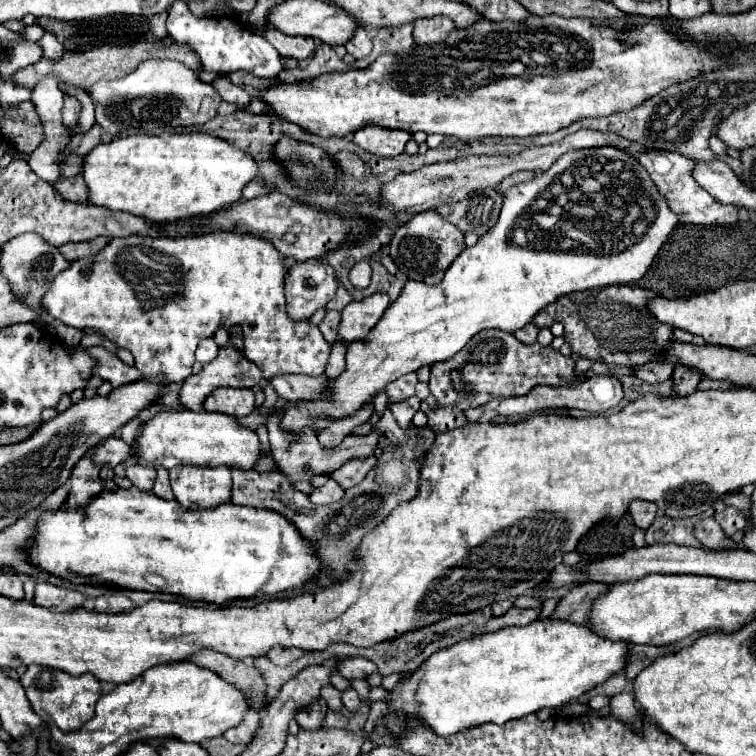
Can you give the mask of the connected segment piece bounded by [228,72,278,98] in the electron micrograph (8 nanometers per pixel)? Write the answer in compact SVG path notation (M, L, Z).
M234 72L234 74L228 74L230 82L236 84L236 86L242 86L250 92L250 96L260 96L260 92L272 84L278 84L278 80L262 80L262 78L256 78L254 74L248 74L248 72Z

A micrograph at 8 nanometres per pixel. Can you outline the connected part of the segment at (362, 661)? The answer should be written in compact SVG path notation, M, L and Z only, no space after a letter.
M342 658L336 668L340 670L340 674L346 678L346 680L352 680L352 678L366 678L368 674L376 672L376 666L372 662L368 662L366 658Z

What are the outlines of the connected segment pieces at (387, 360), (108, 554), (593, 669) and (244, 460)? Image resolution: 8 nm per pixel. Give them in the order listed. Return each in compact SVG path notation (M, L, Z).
M612 146L562 154L562 158L546 172L504 192L498 222L478 240L478 244L466 248L452 262L438 286L410 280L402 288L398 300L388 306L380 322L370 330L368 338L348 346L346 372L340 378L330 380L332 398L286 404L284 426L298 430L300 426L314 424L320 416L330 416L332 420L350 416L392 380L408 372L416 372L424 364L432 366L434 362L452 358L480 330L498 328L504 332L516 332L518 328L530 324L542 308L556 302L560 296L640 280L648 272L670 232L676 228L678 220L680 216L668 208L666 198L658 192L646 168L632 154Z
M118 488L110 492L102 490L86 506L44 512L36 524L34 534L28 538L24 554L38 570L66 580L72 580L72 574L76 574L94 584L106 584L124 590L166 592L212 604L302 588L308 580L314 578L314 572L320 570L320 562L312 554L308 540L304 540L284 516L272 510L250 510L248 506L240 508L232 502L212 510L184 510L176 500L168 502L138 488Z
M536 620L528 626L510 626L482 636L468 638L432 654L420 664L420 668L404 676L390 692L386 704L388 714L376 722L376 728L384 728L394 738L402 738L410 722L420 722L438 736L452 736L466 728L480 724L504 724L514 718L524 718L542 708L560 708L574 702L584 692L606 682L612 674L624 670L628 644L608 642L598 638L586 626L576 626L566 620Z
M178 410L178 412L160 412L152 420L148 420L136 438L138 444L138 462L142 466L152 468L174 468L174 466L200 466L200 468L240 468L252 470L260 456L268 454L262 450L258 434L240 424L234 416L220 414L220 412L192 412L192 410Z

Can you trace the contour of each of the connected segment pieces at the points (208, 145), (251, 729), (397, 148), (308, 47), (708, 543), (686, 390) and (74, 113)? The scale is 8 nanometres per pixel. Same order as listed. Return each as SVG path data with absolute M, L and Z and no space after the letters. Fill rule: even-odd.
M162 132L160 136L126 136L110 144L98 144L84 158L82 176L90 188L90 202L108 210L122 210L152 218L154 222L178 222L196 216L208 216L242 198L242 188L258 176L258 166L250 154L238 150L226 140L206 132Z
M248 712L238 726L224 732L224 738L232 744L244 744L246 746L252 740L254 732L258 730L258 720L260 720L258 712Z
M366 126L354 132L354 142L364 148L370 154L382 156L382 158L396 158L404 152L406 142L410 140L410 132L406 130L388 130L388 128L376 128Z
M266 26L264 38L266 38L282 56L286 56L286 58L306 60L306 58L316 50L316 44L314 44L312 38L288 36L288 34L282 34L280 30L276 30L274 26Z
M706 518L696 526L696 538L702 542L704 548L708 550L732 550L738 548L716 524L714 518Z
M676 364L672 380L674 380L674 392L680 394L680 396L688 396L688 394L692 394L696 390L698 382L702 380L702 374L696 368Z
M66 96L62 114L64 114L64 124L68 128L72 128L76 124L76 120L78 120L78 114L80 114L80 102L74 96Z

